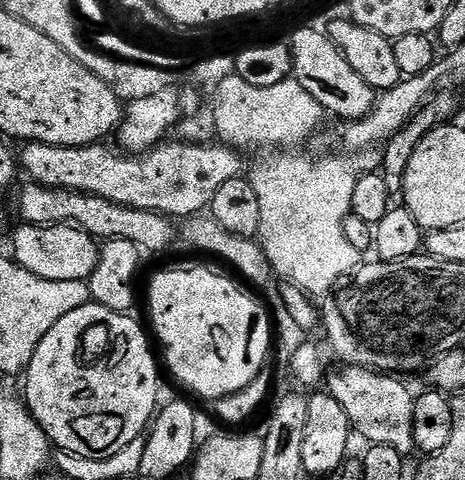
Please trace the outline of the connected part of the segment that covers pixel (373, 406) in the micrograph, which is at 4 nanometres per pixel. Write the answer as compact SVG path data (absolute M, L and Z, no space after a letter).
M344 366L341 367L339 370L340 372L332 372L329 371L326 376L326 388L327 391L336 399L338 402L338 406L342 406L342 410L346 410L346 418L350 423L352 423L352 430L353 433L357 437L361 436L362 439L368 440L367 443L369 445L377 444L378 446L390 446L394 450L398 450L399 452L408 454L416 448L416 443L414 442L414 438L412 435L414 434L414 406L416 405L416 401L414 399L414 392L411 392L410 389L407 388L406 385L403 384L403 379L397 378L395 375L392 374L381 374L378 372L371 372L368 368L353 368L351 366Z

